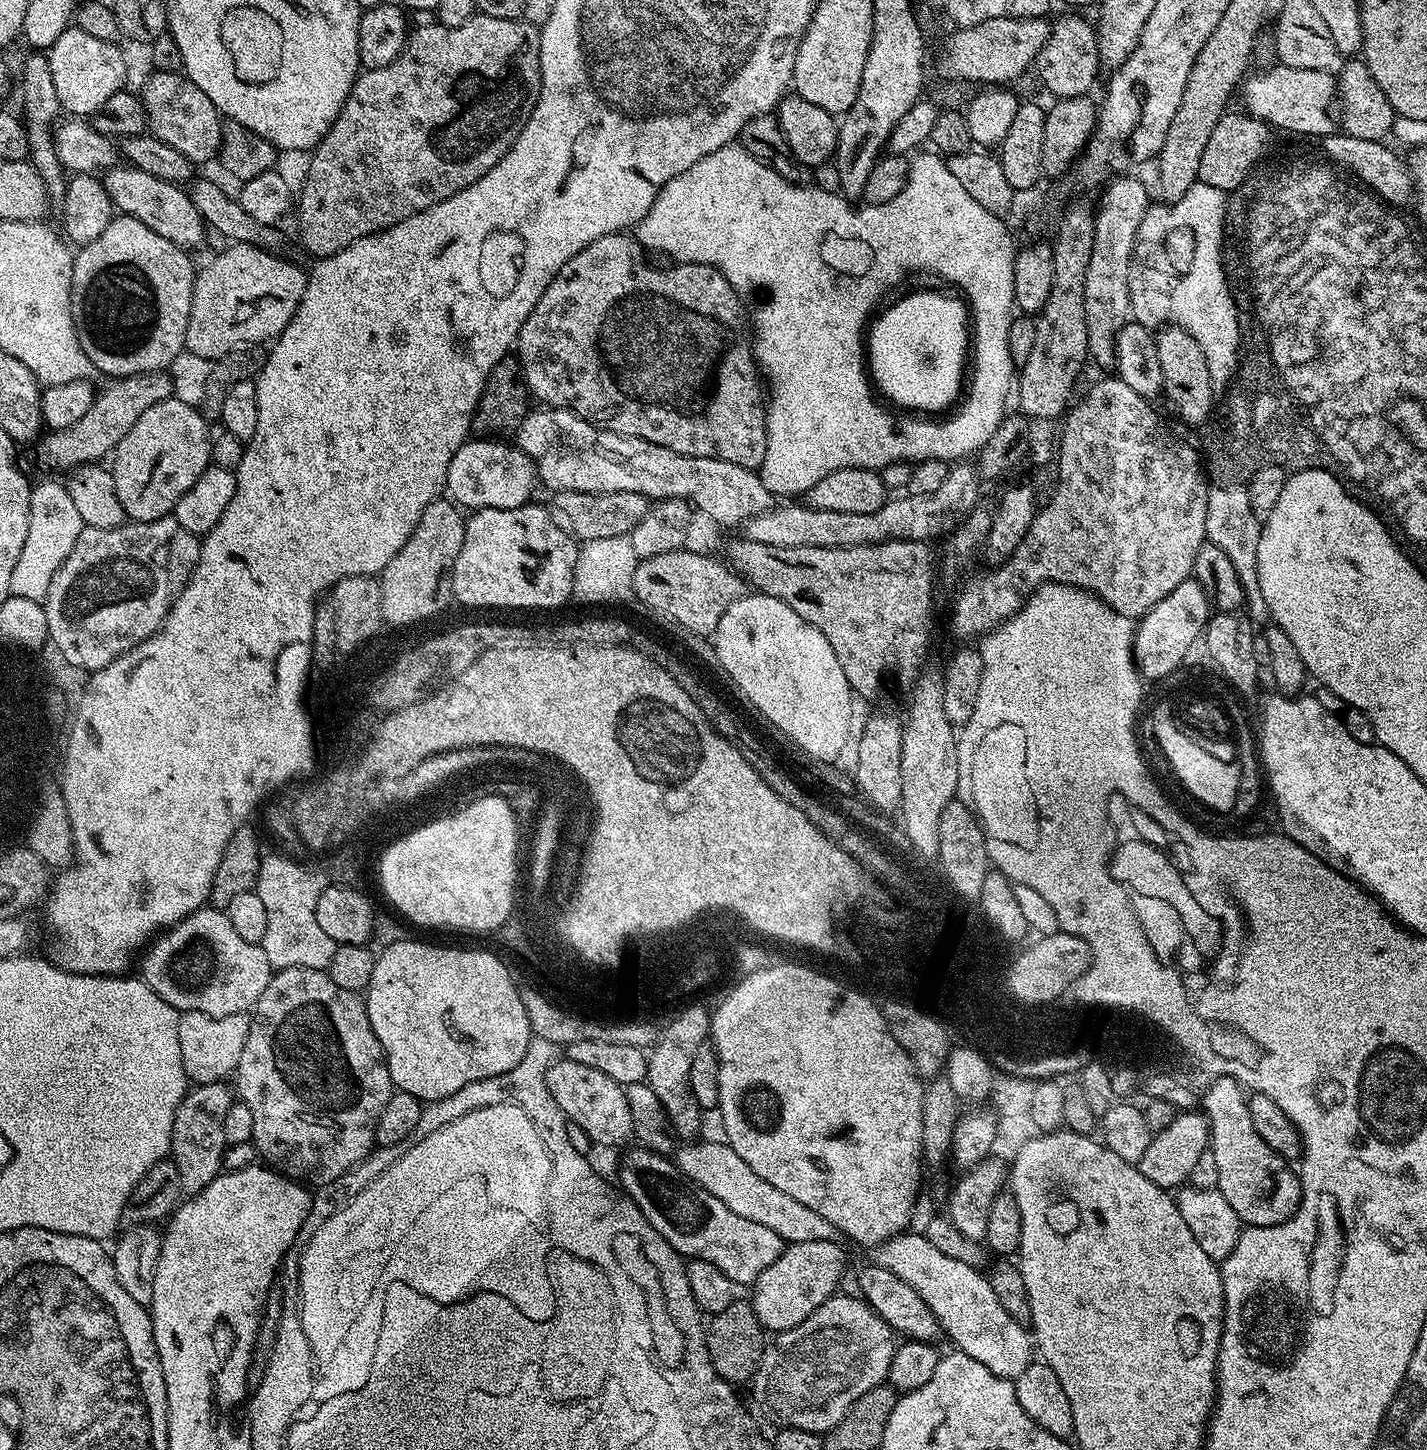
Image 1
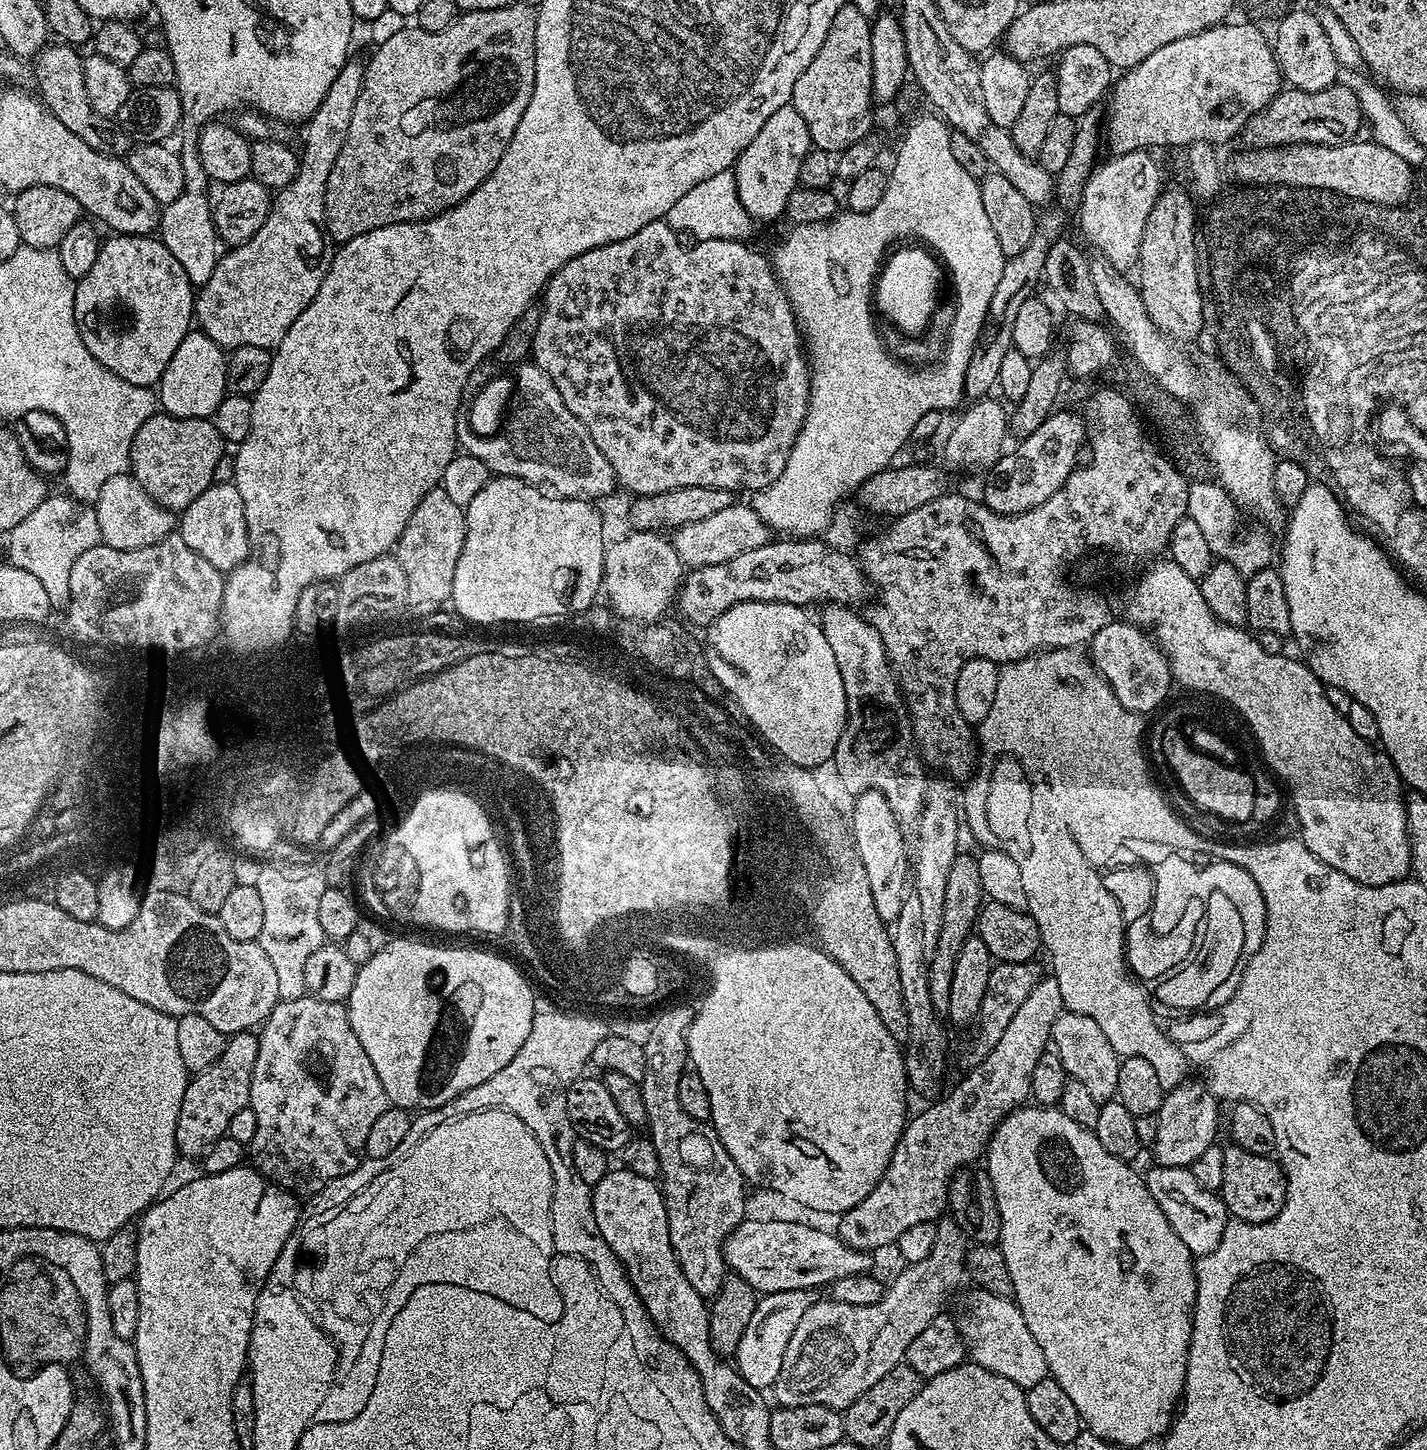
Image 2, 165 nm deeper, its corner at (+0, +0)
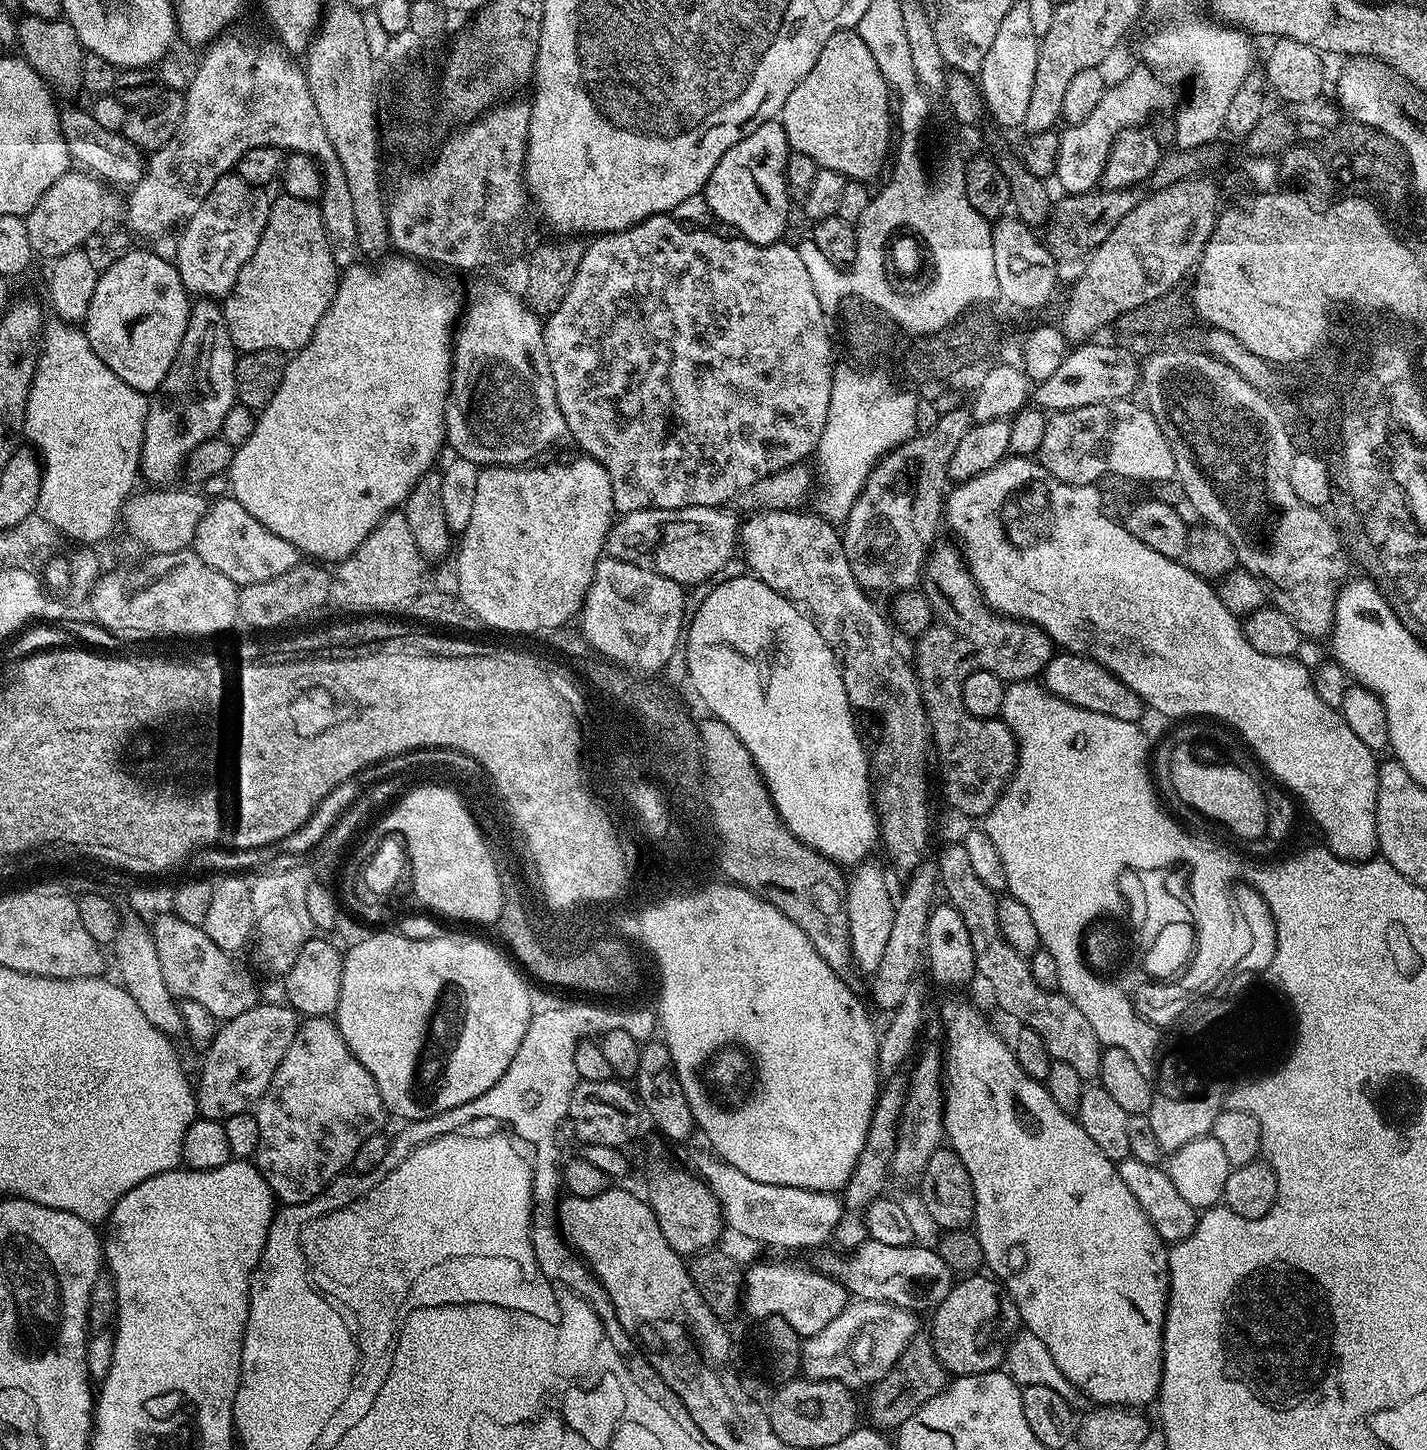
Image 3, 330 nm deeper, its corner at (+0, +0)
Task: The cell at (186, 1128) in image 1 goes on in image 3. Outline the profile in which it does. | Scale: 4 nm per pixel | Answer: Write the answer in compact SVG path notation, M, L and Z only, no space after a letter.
M287 1003L255 1004L246 1014L221 1023L215 1036L207 1045L204 1069L200 1072L200 1084L195 1089L196 1107L206 1120L225 1121L234 1114L255 1109L266 1094L278 1066L298 1034L301 1017Z

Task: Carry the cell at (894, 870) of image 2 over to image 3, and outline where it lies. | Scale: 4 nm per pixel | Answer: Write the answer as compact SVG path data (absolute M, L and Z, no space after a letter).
M865 862L855 869L856 874L851 876L846 884L846 912L848 914L848 933L850 934L850 946L852 947L852 962L857 969L860 968L868 974L874 974L881 965L882 958L885 957L886 946L889 945L890 930L893 929L894 916L897 901L894 894L888 889L888 880L884 877L884 872L873 862Z

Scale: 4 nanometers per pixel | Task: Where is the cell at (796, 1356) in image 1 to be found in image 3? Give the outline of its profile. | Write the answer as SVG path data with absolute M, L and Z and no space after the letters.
M853 1299L834 1322L807 1337L800 1349L800 1368L810 1380L837 1380L853 1390L867 1389L892 1369L906 1346L918 1335L917 1313L886 1302Z

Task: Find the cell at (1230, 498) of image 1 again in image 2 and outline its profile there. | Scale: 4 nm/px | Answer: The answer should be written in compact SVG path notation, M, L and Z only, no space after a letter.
M1193 481L1188 487L1187 508L1188 516L1205 535L1215 559L1230 561L1245 578L1271 565L1269 538L1264 531L1242 522L1244 516L1241 509L1219 483Z

